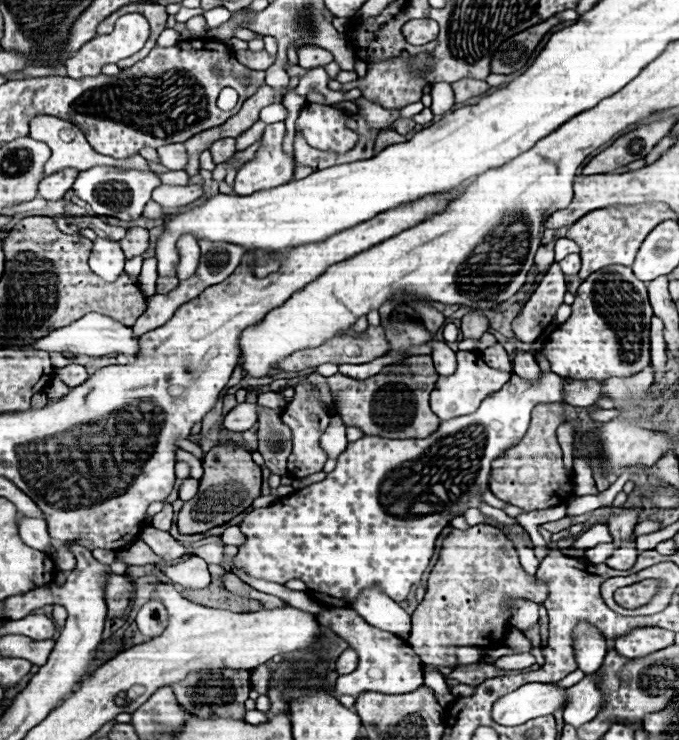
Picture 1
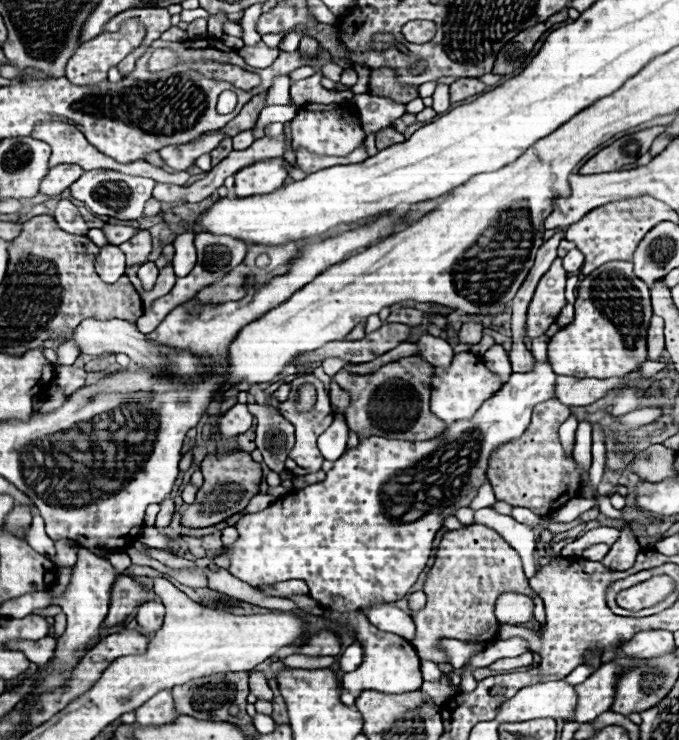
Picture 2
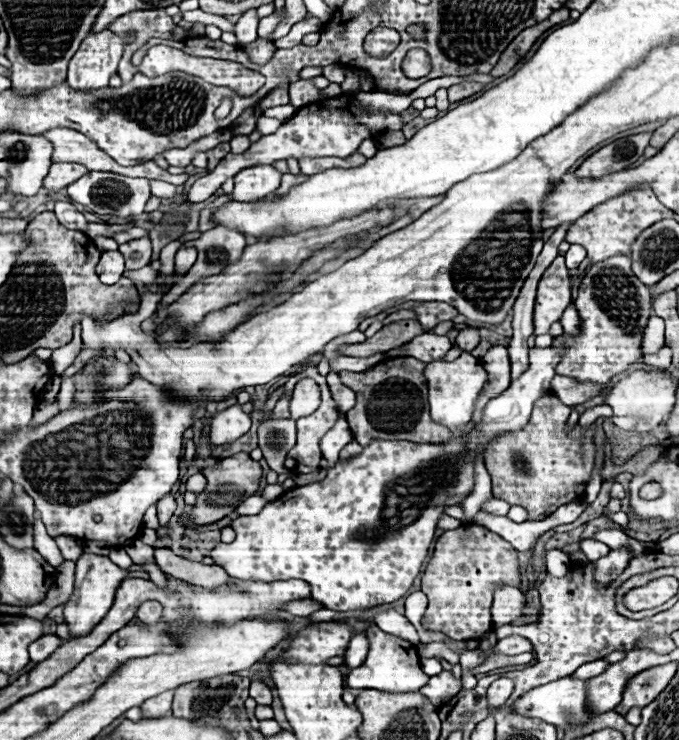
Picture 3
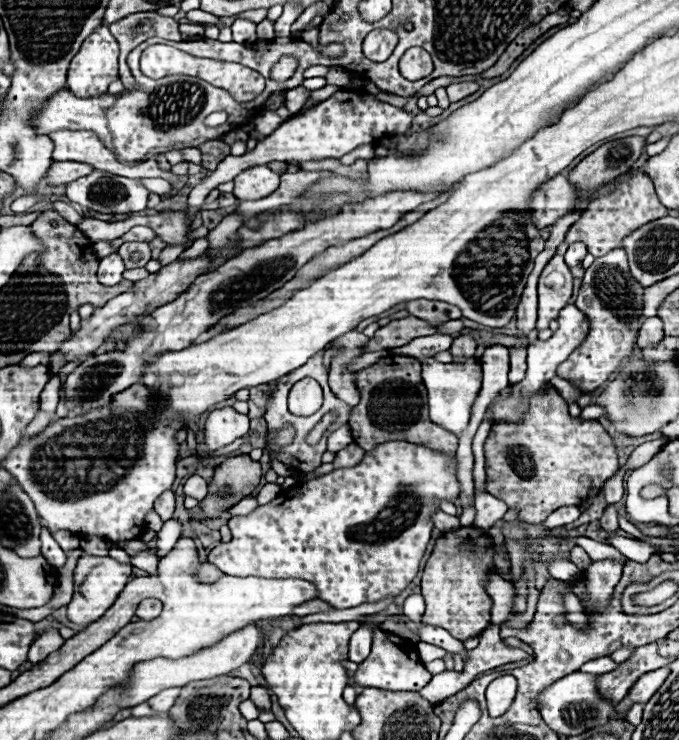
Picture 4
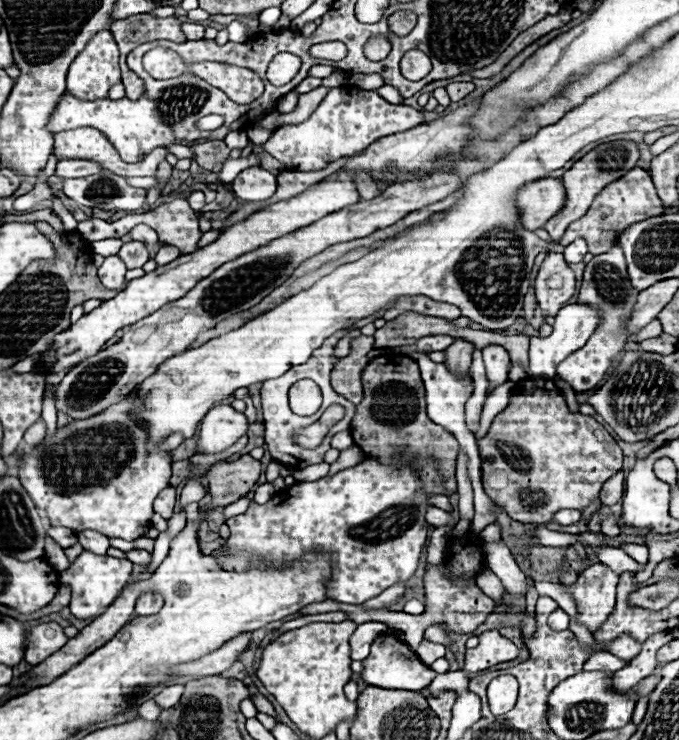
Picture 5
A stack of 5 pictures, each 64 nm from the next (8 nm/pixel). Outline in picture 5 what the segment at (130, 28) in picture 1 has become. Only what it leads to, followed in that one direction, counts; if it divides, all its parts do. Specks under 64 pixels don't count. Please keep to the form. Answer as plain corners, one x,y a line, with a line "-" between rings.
102,30
86,44
86,48
70,64
68,78
66,78
66,92
82,100
100,100
100,98
106,98
108,90
118,82
122,82
120,66
118,66
118,46
112,38
112,32

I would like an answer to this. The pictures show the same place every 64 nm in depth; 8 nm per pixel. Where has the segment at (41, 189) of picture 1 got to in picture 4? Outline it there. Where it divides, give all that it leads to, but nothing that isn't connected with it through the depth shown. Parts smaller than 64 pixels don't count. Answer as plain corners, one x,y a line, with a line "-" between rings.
54,162
50,166
50,172
48,172
48,182
50,186
62,186
62,184
68,184
68,182
74,182
82,176
88,176
90,172
94,172
94,168
90,168
90,164
74,164
74,162

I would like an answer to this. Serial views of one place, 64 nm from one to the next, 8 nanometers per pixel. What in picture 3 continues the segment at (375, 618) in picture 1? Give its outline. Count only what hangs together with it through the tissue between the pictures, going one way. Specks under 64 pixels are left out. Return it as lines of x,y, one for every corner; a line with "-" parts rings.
394,610
376,614
376,626
378,626
380,630
384,630
386,634
398,636
398,638
408,640
408,642
412,642
412,644
418,644
418,642
420,642
416,628
406,620
404,614
398,614
398,612
394,612

